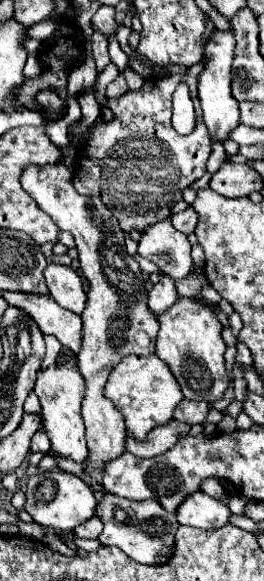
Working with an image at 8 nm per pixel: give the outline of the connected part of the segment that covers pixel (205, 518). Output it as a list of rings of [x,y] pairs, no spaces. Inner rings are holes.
[[[202,490],[188,496],[188,500],[176,510],[180,524],[200,530],[218,530],[224,524],[230,524],[230,516],[232,512],[224,502],[210,498]]]

